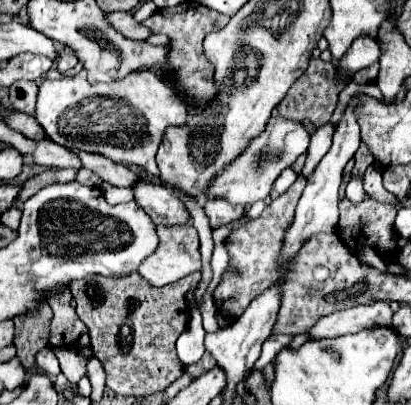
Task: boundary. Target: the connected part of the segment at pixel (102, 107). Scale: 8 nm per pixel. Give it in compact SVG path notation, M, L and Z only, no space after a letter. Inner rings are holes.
M83 69L71 79L45 79L39 85L37 97L37 113L35 119L41 123L51 141L69 147L83 149L91 153L101 153L115 163L123 165L139 165L147 173L157 177L155 153L163 139L163 131L167 125L183 125L187 119L187 107L177 99L177 95L151 71L131 73L125 79L113 83L89 83L87 71Z

